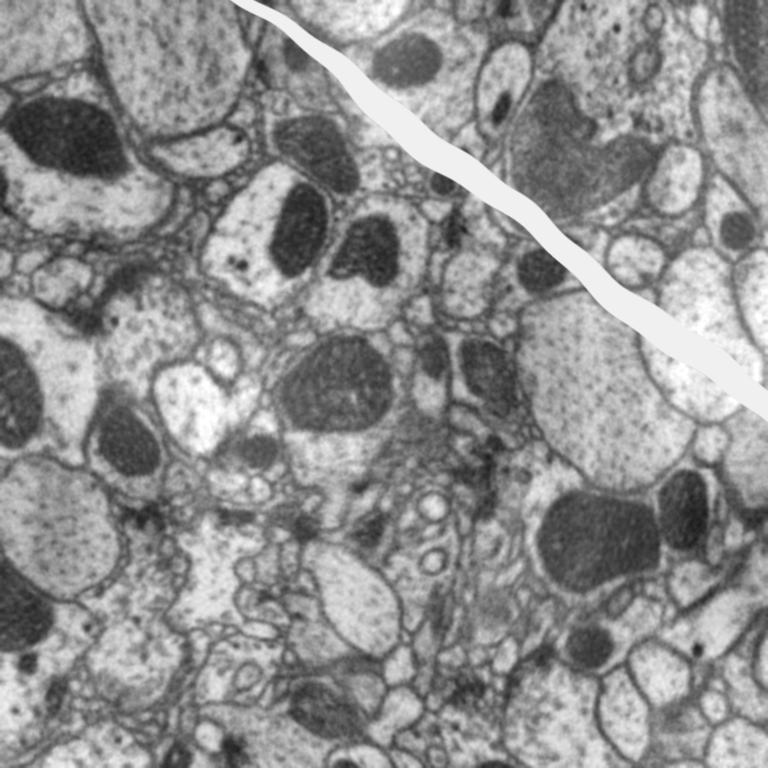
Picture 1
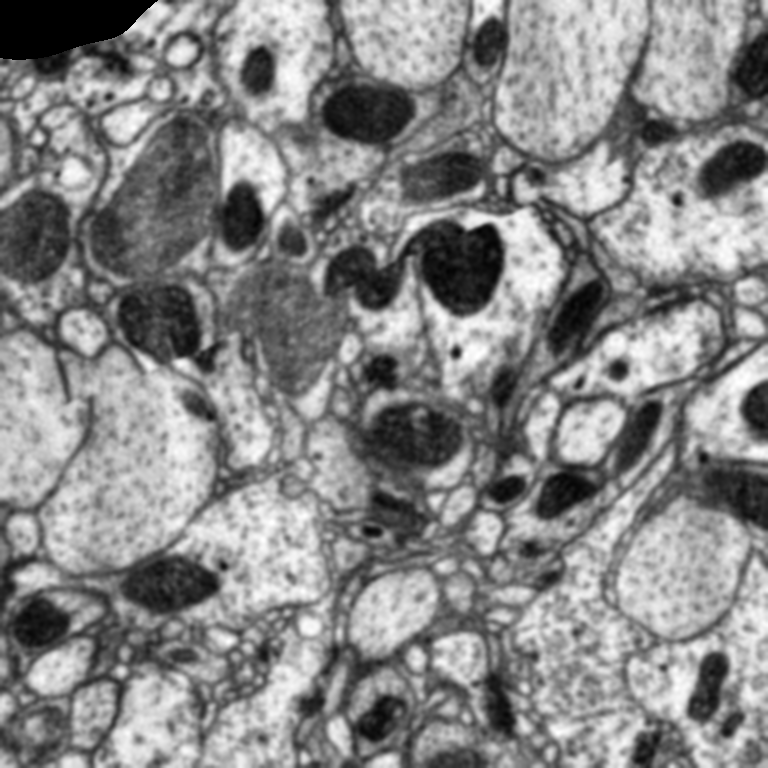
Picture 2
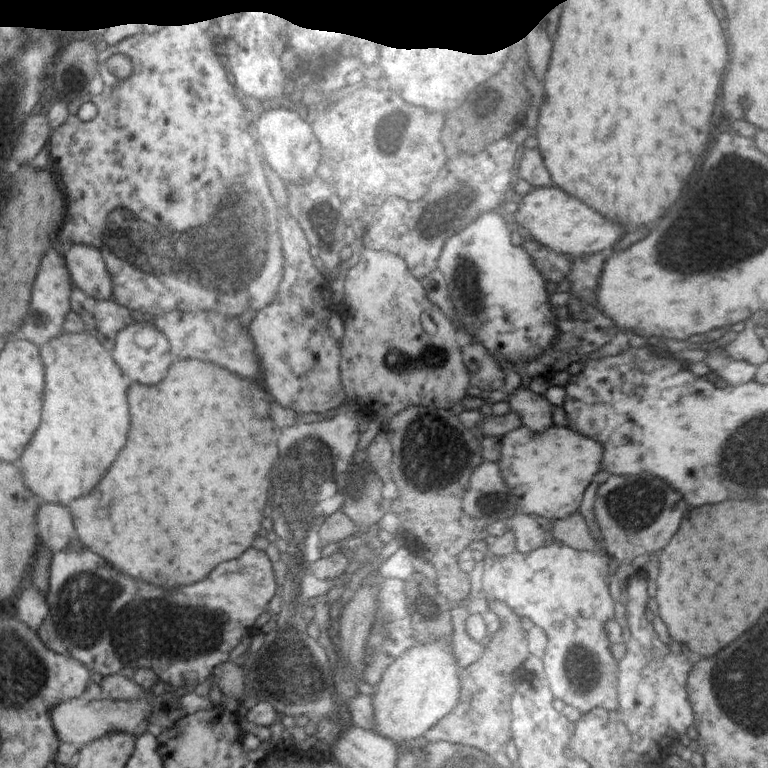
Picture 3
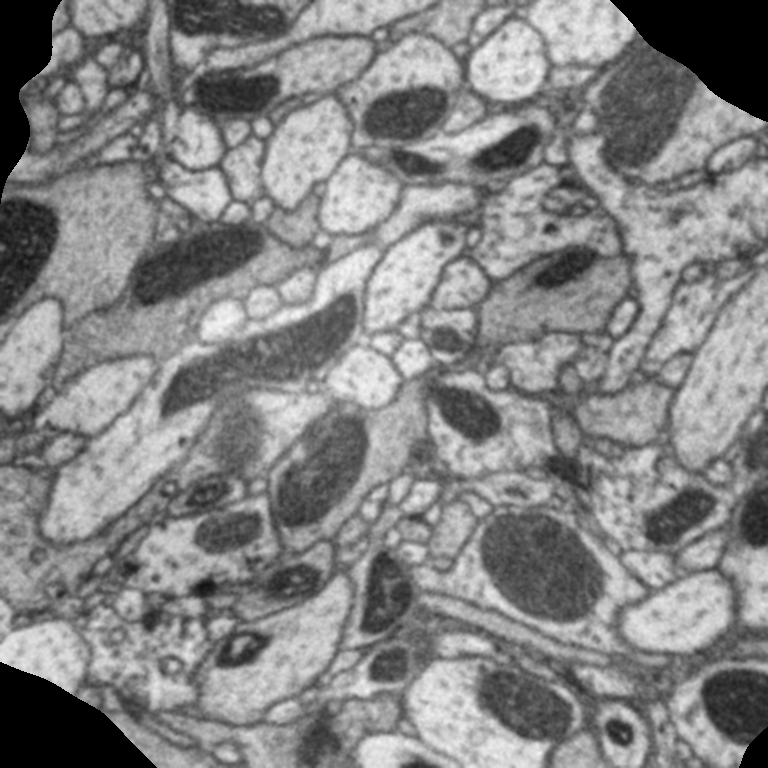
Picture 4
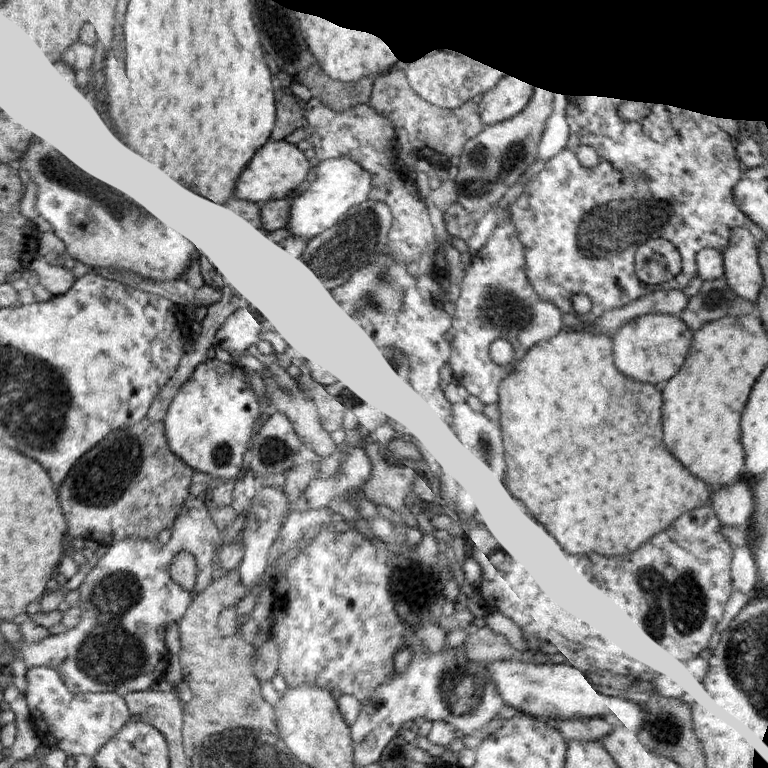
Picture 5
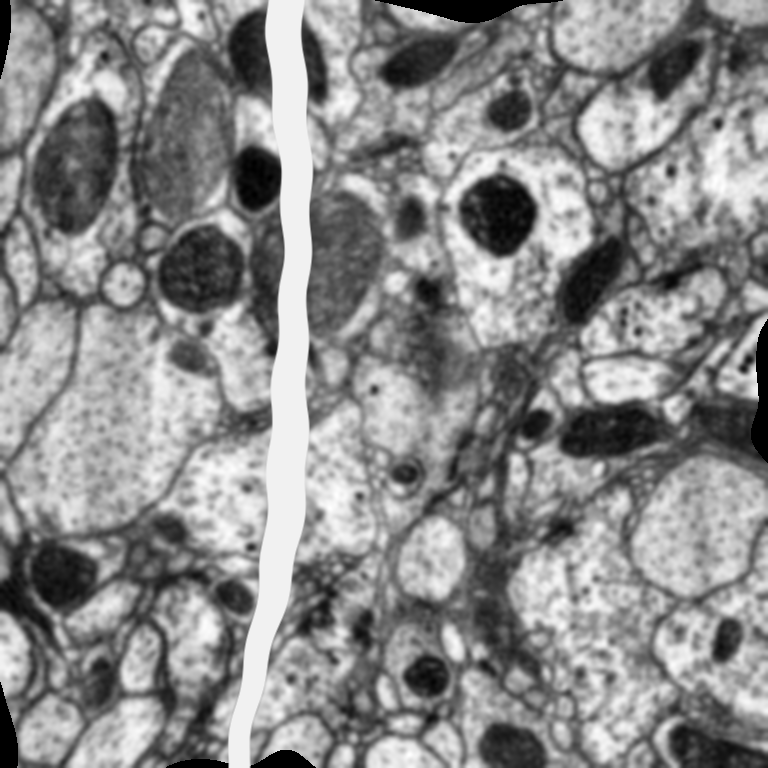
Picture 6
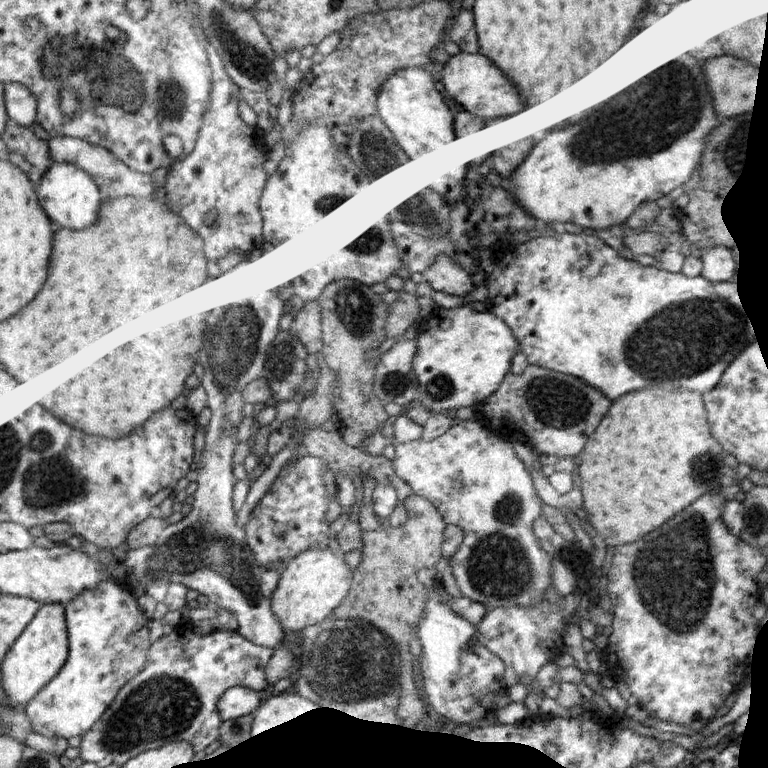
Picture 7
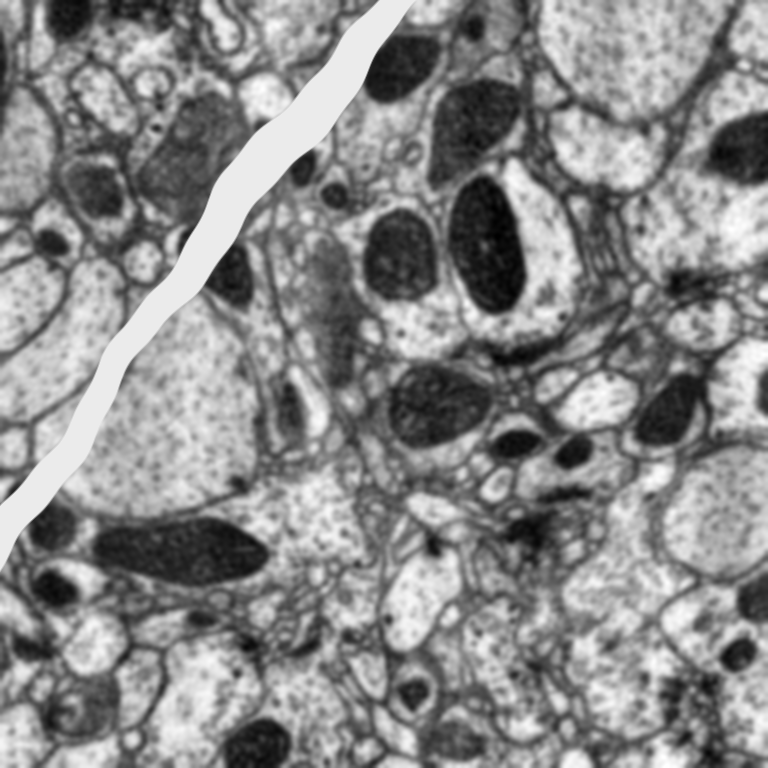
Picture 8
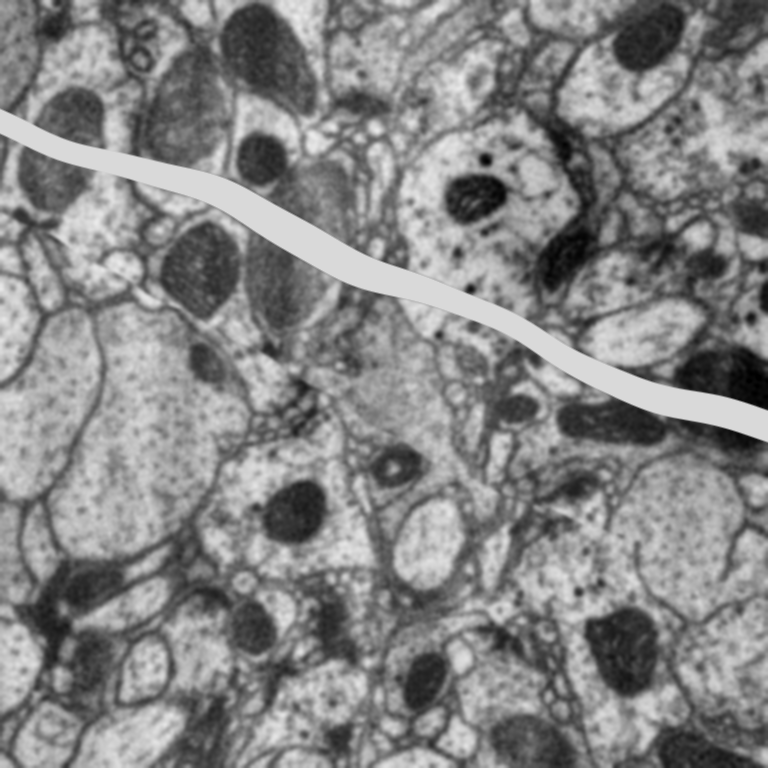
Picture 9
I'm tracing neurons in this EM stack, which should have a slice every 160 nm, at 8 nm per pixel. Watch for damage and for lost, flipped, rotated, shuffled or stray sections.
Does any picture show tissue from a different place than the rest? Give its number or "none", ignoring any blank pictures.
4

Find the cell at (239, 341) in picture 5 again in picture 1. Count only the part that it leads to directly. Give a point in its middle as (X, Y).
(221, 359)

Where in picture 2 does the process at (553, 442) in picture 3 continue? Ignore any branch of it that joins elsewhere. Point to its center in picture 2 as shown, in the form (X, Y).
(585, 434)

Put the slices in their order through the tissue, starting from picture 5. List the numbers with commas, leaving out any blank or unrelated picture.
5, 7, 3, 1, 8, 2, 6, 9

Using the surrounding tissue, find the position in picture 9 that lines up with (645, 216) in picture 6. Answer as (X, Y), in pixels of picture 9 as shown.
(629, 182)

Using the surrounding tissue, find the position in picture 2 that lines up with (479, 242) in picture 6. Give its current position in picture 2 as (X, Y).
(443, 287)

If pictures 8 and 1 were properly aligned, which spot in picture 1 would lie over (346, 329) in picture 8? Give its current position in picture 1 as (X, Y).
(425, 306)

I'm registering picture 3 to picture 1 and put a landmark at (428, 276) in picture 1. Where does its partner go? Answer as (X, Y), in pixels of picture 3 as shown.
(341, 355)

